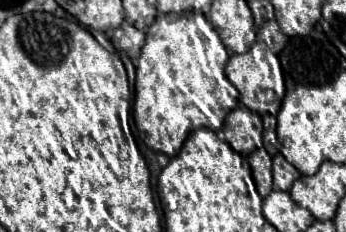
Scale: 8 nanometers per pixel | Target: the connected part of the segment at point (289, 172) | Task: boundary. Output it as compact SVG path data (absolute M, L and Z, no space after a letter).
M281 154L273 156L273 188L275 190L289 190L299 176L301 176L299 170L293 164L289 164Z

